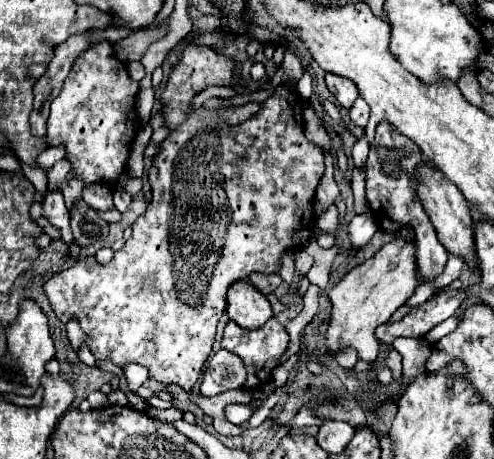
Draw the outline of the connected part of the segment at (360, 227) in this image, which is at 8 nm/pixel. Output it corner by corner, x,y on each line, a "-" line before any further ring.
367,212
367,214
361,214
361,216
353,216
353,220
349,222
349,242
353,248
361,248
365,246
371,236
375,234
375,230
379,230
379,224
373,216
373,212

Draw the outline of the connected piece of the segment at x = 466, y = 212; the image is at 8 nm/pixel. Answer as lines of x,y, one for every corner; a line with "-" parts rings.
423,164
419,168
419,198
423,198
423,206
437,230
439,242
449,250
449,254
459,256
471,270
477,268
477,254
475,254
475,238
473,238
473,222
471,222
471,208
465,202
463,194
459,194
459,188
445,178
441,170
437,170
433,164

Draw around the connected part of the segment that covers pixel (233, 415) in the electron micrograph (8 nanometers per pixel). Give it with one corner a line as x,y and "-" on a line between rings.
229,404
225,406
225,418
231,422
231,424
241,424
241,422
247,422
251,418
251,408
249,406
243,406
243,404

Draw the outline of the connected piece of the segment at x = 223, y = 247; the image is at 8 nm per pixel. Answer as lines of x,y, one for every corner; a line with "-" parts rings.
187,46
183,50
183,56
177,62
177,66
173,68
173,72
171,72
171,76
167,80
165,92
161,96
161,102
165,104
165,126
171,128
171,134
163,140
161,152
153,158
153,168
149,172
153,198
151,198
149,208
145,210
145,214
141,214
135,220
135,224
131,226
133,228
133,236
127,240
127,244
121,250
115,252
115,256
113,256
113,260
109,264
99,264
95,260
95,256
81,256
71,268
53,274
43,284
43,292
47,294
55,316
63,324
67,324
71,318
75,318
79,322
81,330
87,334
85,344
93,352
97,362
111,360
119,368
123,368
125,364
131,364
131,362
133,364
141,364
141,366
145,366
149,370
149,378
151,380
155,380
159,384
171,384
173,382
173,384
181,386
187,392
199,380
201,368
203,368
205,360
211,354
211,348
213,348
213,342
215,342
217,322
225,314
225,290
227,290
227,286
231,282
247,280
249,274
253,274
253,272
261,272
261,274
277,272
279,270
279,256
285,250
297,250
297,246
311,236
311,232
315,228
315,222
313,222
313,204
309,206
309,202
313,202
315,190
317,190
317,186
321,182
321,176
325,172
321,148
311,144
305,138
305,134
303,134
303,104
301,104
299,96
295,92
291,92
289,88
285,88
285,86
277,86
273,96
269,96
263,102
261,110
253,118
249,118
249,120
245,120
245,122
241,122
237,126
229,126
223,120
219,120
217,114
221,110
225,110
225,108
217,108
217,110
209,110
209,112
193,112
193,114
187,112
191,100
201,90
205,90
209,86
229,86
229,84
233,84
235,82
235,66
237,66
235,60
217,54
215,50
211,50
207,46

